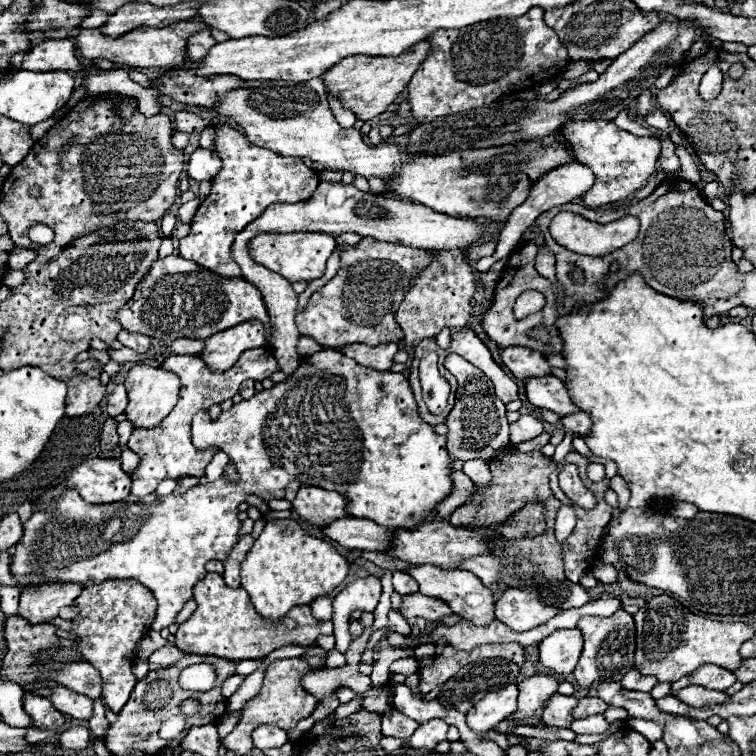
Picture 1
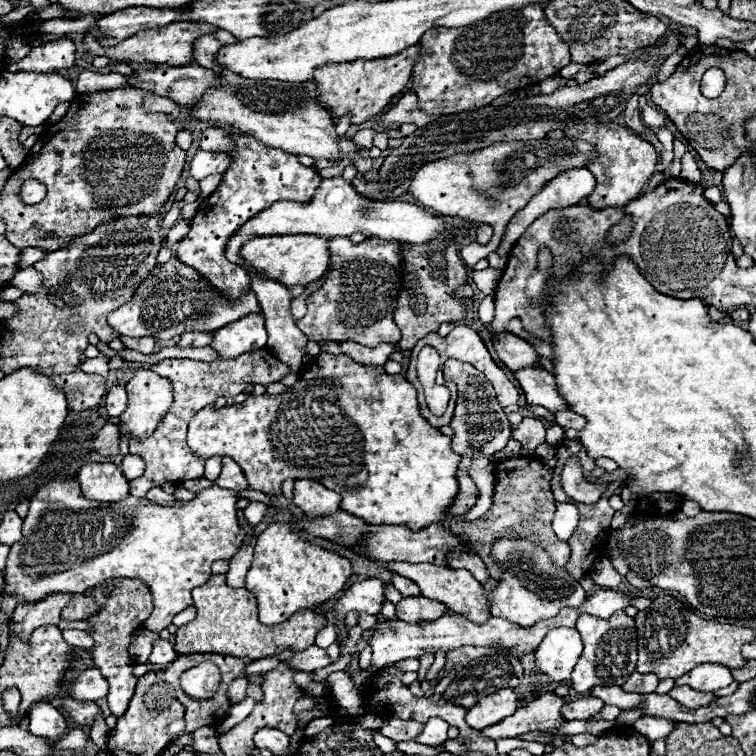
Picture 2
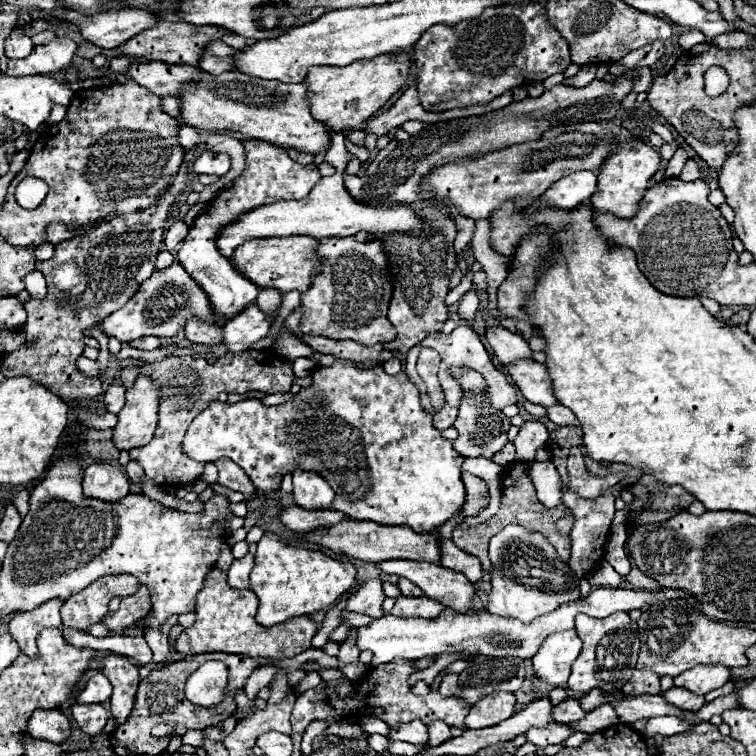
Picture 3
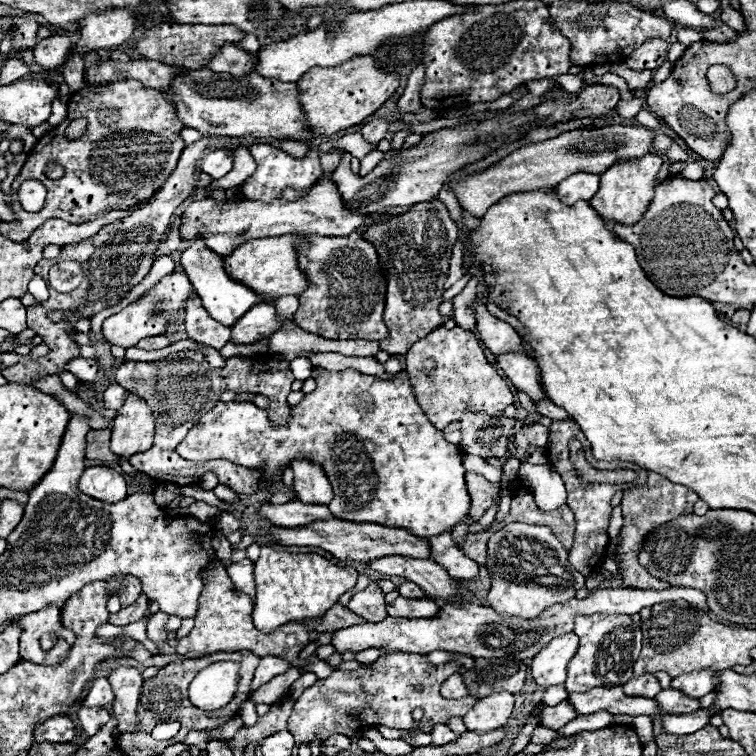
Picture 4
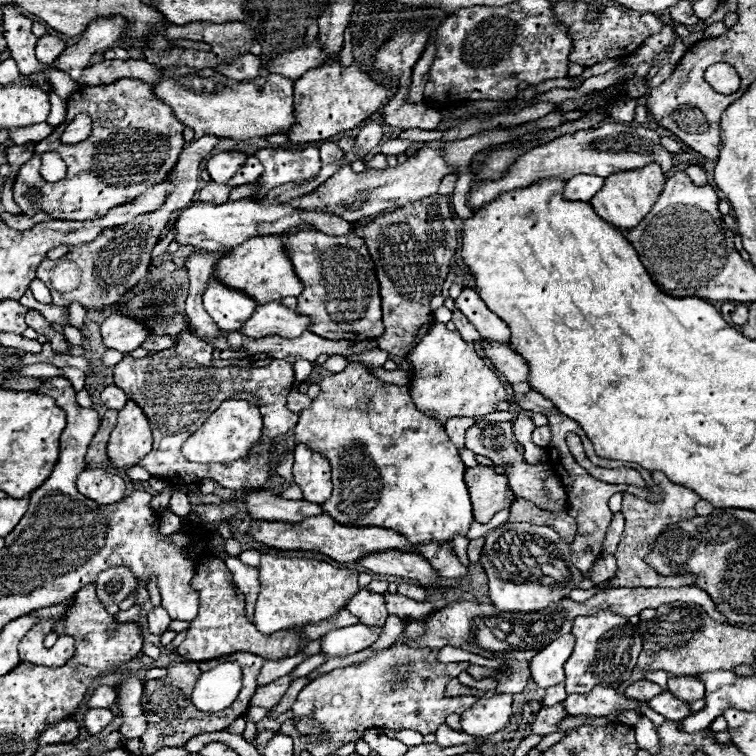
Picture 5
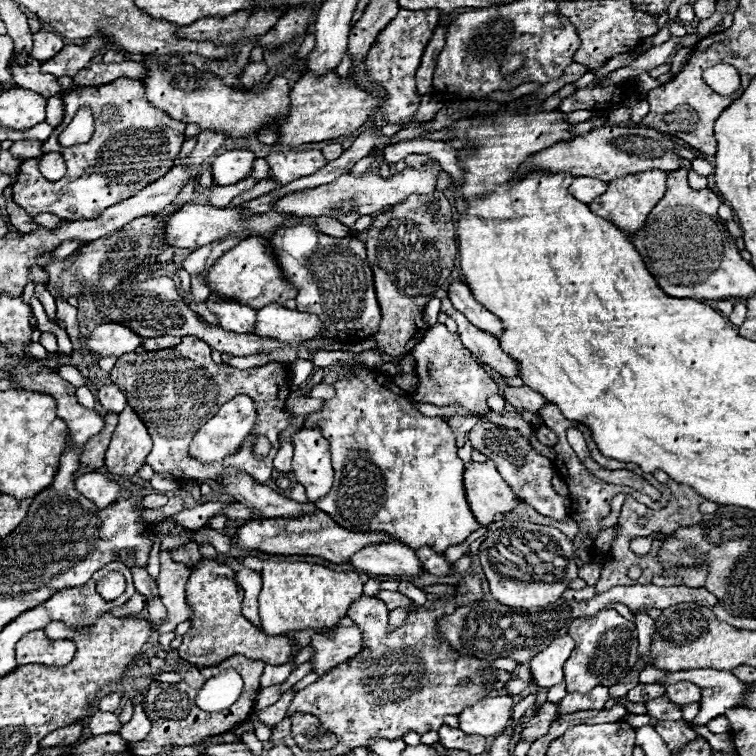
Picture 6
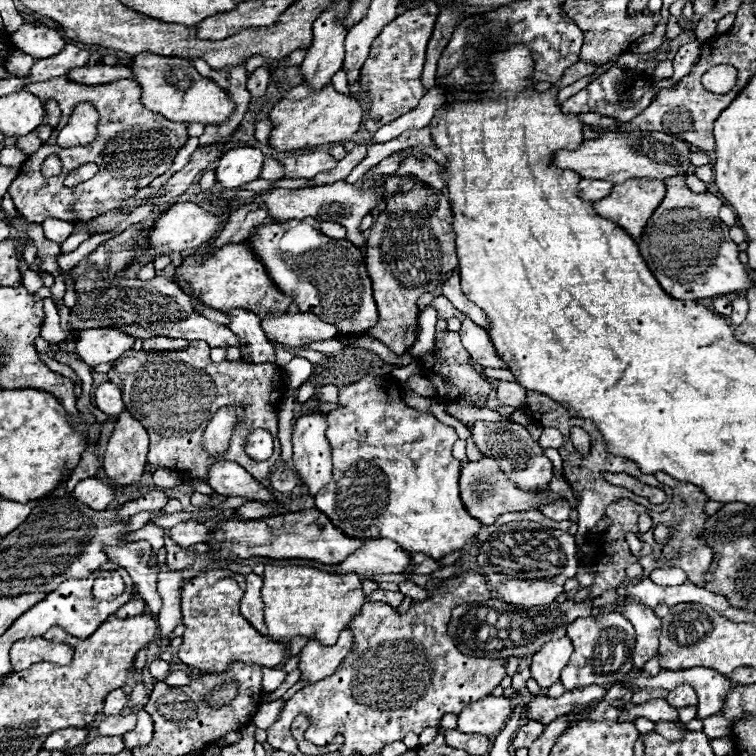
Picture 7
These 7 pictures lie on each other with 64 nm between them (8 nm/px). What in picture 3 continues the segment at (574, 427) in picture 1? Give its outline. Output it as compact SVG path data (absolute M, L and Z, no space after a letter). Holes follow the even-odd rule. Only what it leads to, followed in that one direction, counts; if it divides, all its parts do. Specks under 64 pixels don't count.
M558 404L558 406L550 406L546 410L548 410L548 418L558 426L580 426L578 418L566 406Z

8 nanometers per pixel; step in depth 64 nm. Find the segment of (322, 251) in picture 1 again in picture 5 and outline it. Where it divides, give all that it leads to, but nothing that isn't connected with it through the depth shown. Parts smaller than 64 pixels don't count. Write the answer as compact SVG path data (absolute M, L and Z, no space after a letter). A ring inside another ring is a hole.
M286 234L282 236L256 236L248 238L238 248L230 250L218 260L216 276L230 288L242 290L248 296L252 296L258 304L262 302L274 302L282 300L286 296L298 296L302 294L304 286L300 284L300 278L294 272L294 266L288 258L288 252L284 248Z

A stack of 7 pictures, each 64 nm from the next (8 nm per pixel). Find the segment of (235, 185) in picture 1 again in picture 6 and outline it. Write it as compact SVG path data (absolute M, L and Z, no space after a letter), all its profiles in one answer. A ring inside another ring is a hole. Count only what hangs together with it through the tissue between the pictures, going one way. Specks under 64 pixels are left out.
M320 150L270 152L266 160L270 164L270 180L274 180L276 184L288 184L302 176L310 176L324 164L328 164ZM210 294L206 298L206 306L210 312L218 316L218 326L222 326L224 330L232 330L238 334L254 334L254 308L240 304L236 300L218 298L216 294Z

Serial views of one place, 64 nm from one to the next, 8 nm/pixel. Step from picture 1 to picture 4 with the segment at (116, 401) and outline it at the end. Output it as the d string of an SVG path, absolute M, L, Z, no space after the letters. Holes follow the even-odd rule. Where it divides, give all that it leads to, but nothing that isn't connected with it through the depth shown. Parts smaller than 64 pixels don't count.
M112 384L112 386L108 386L108 388L104 390L104 406L106 406L108 410L116 410L116 412L118 412L118 410L122 408L124 400L126 400L126 390L124 390L122 386Z

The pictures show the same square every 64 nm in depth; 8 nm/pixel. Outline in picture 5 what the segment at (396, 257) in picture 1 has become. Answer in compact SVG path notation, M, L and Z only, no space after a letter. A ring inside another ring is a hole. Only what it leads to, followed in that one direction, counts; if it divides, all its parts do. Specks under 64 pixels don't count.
M294 228L288 232L286 248L304 284L296 310L310 318L310 332L330 340L356 342L382 336L380 282L368 246L360 236L326 236L310 228Z

